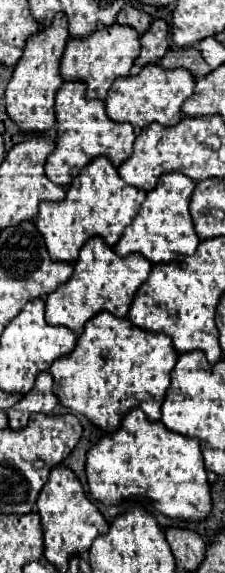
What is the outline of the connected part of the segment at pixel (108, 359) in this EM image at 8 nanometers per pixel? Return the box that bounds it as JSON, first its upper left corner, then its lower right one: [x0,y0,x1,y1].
[50,312,178,432]

